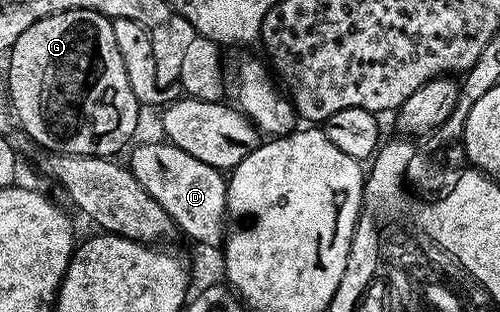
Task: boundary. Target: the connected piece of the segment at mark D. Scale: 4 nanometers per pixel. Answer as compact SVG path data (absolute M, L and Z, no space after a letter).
M171 142L140 144L136 149L134 148L131 149L132 157L126 160L127 167L131 168L134 178L138 178L138 182L142 182L144 189L166 210L173 225L179 231L181 228L196 244L223 245L226 240L226 213L228 211L228 182L225 173L214 166L206 166L206 162L198 162L198 158L194 158L189 152L182 151Z

